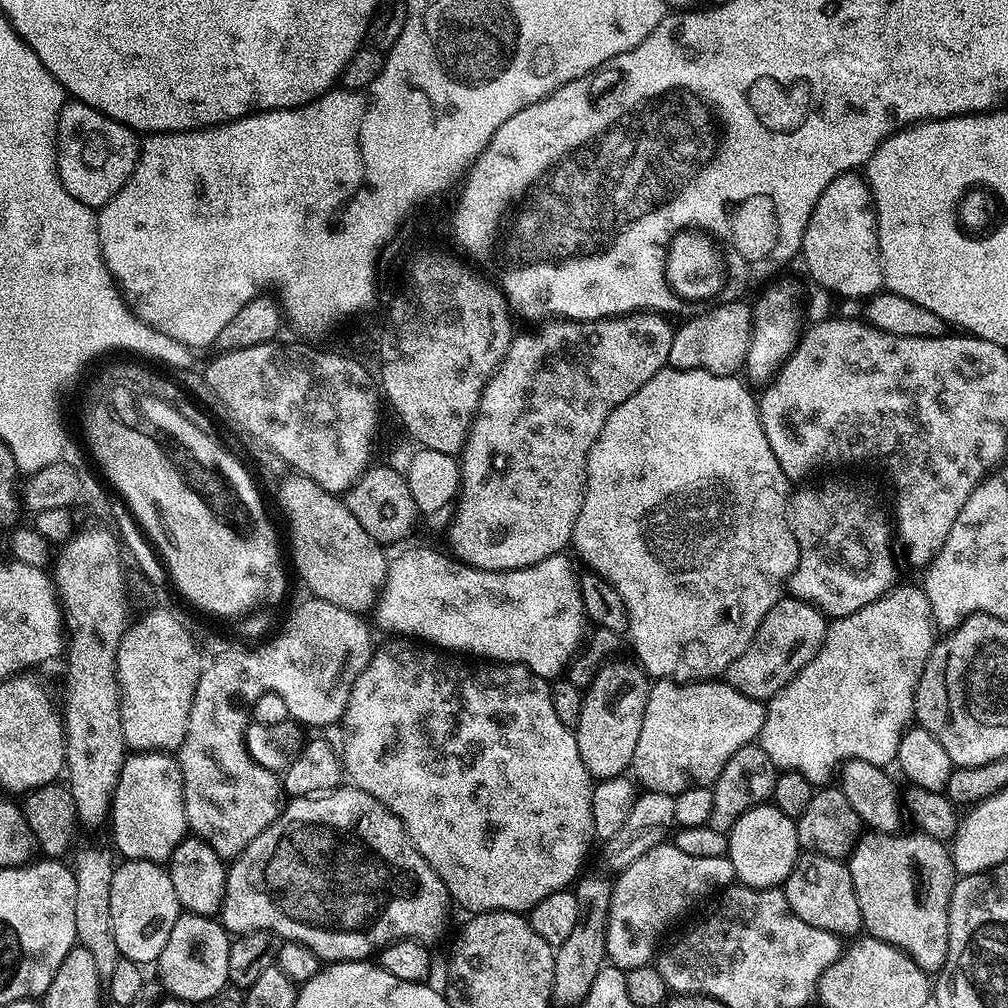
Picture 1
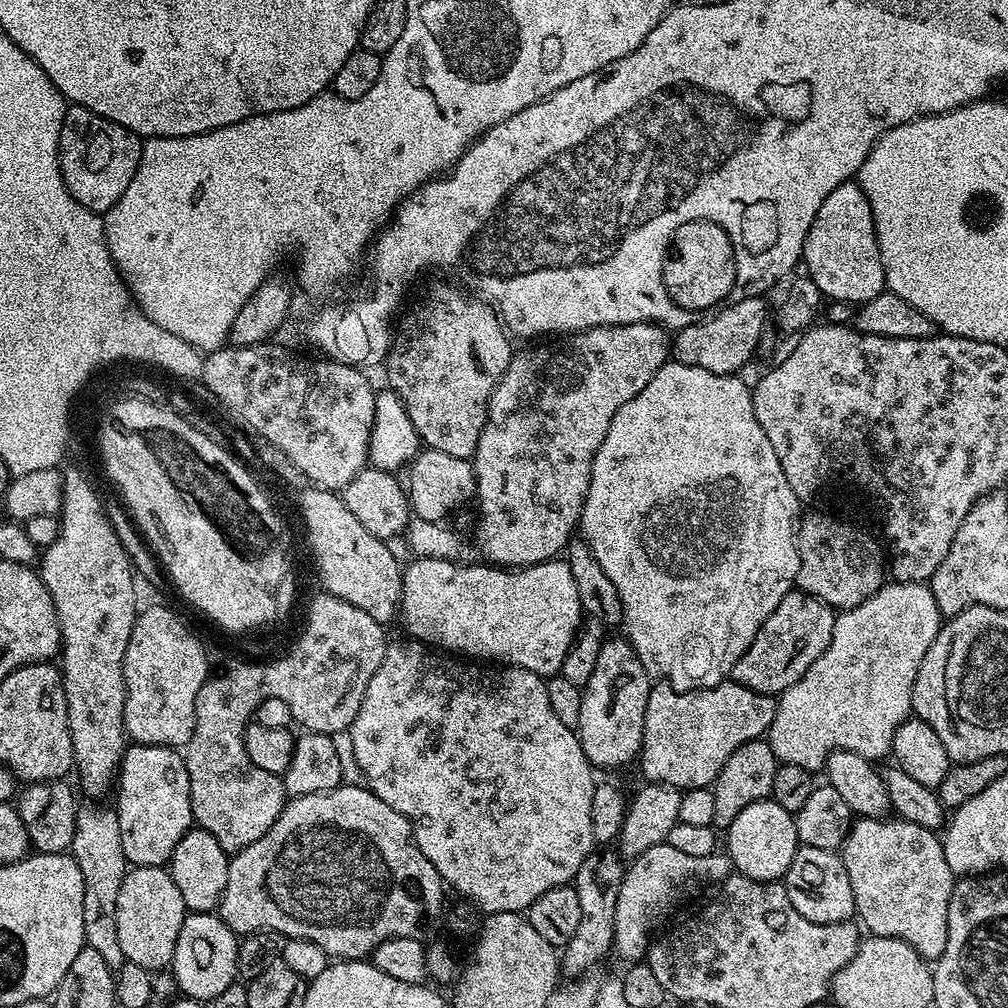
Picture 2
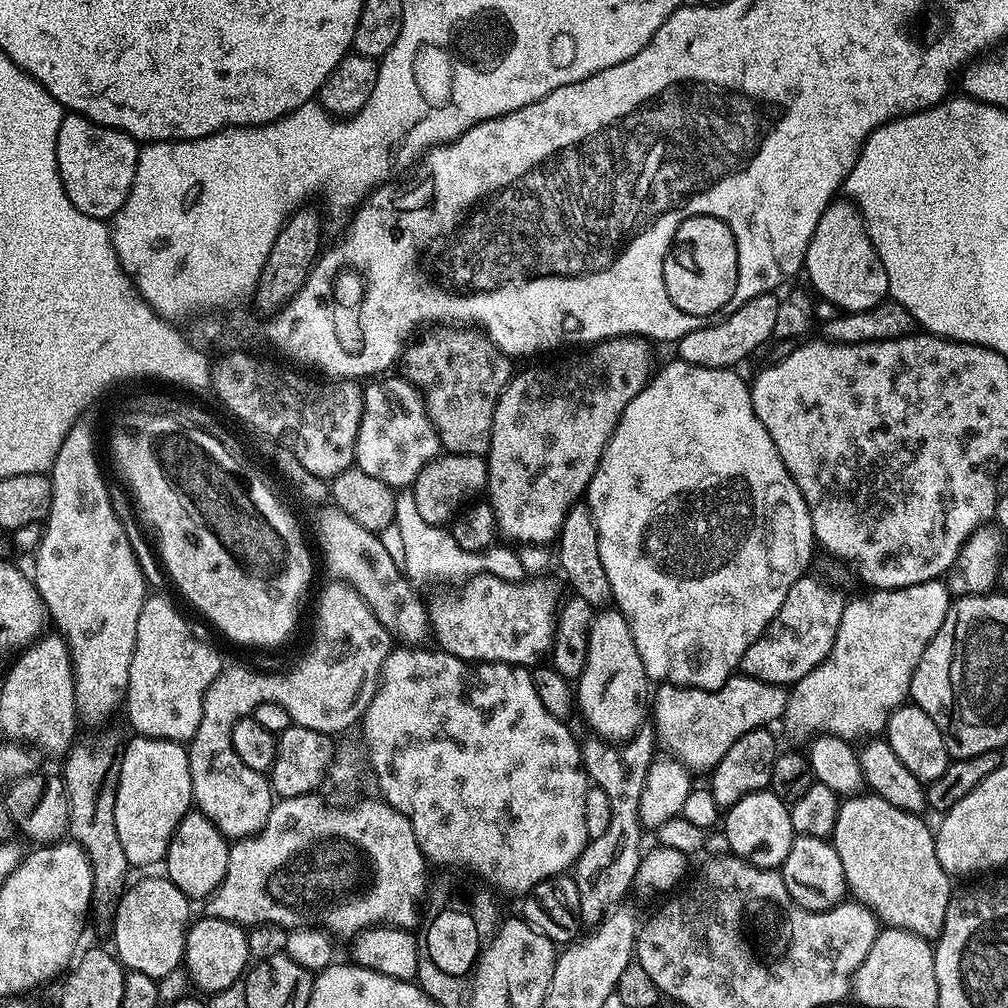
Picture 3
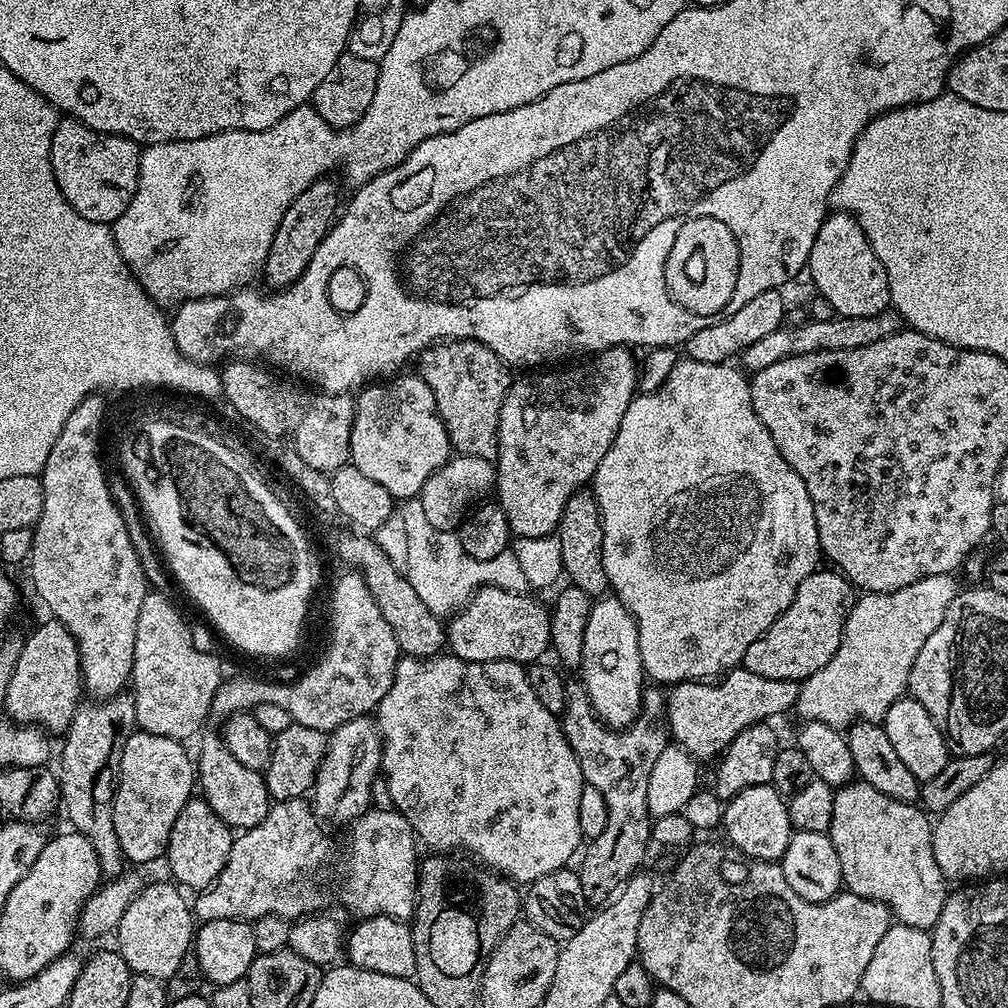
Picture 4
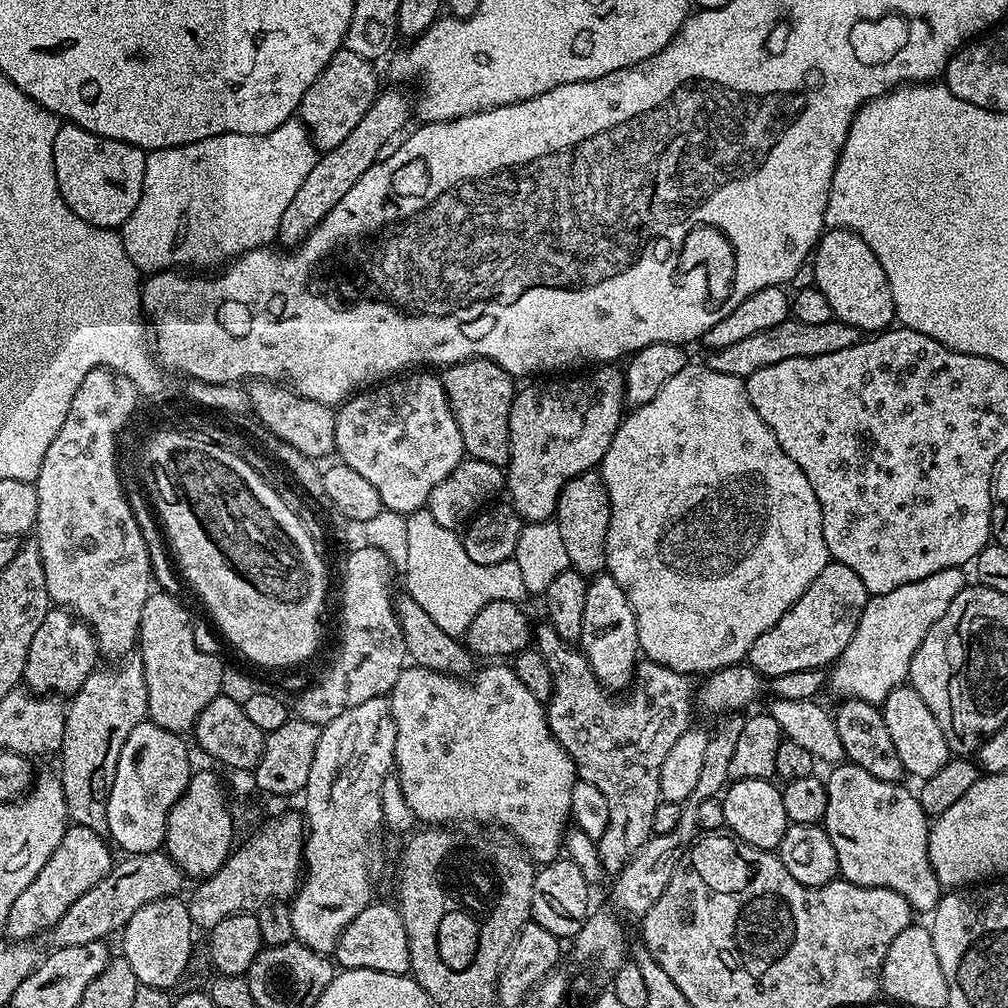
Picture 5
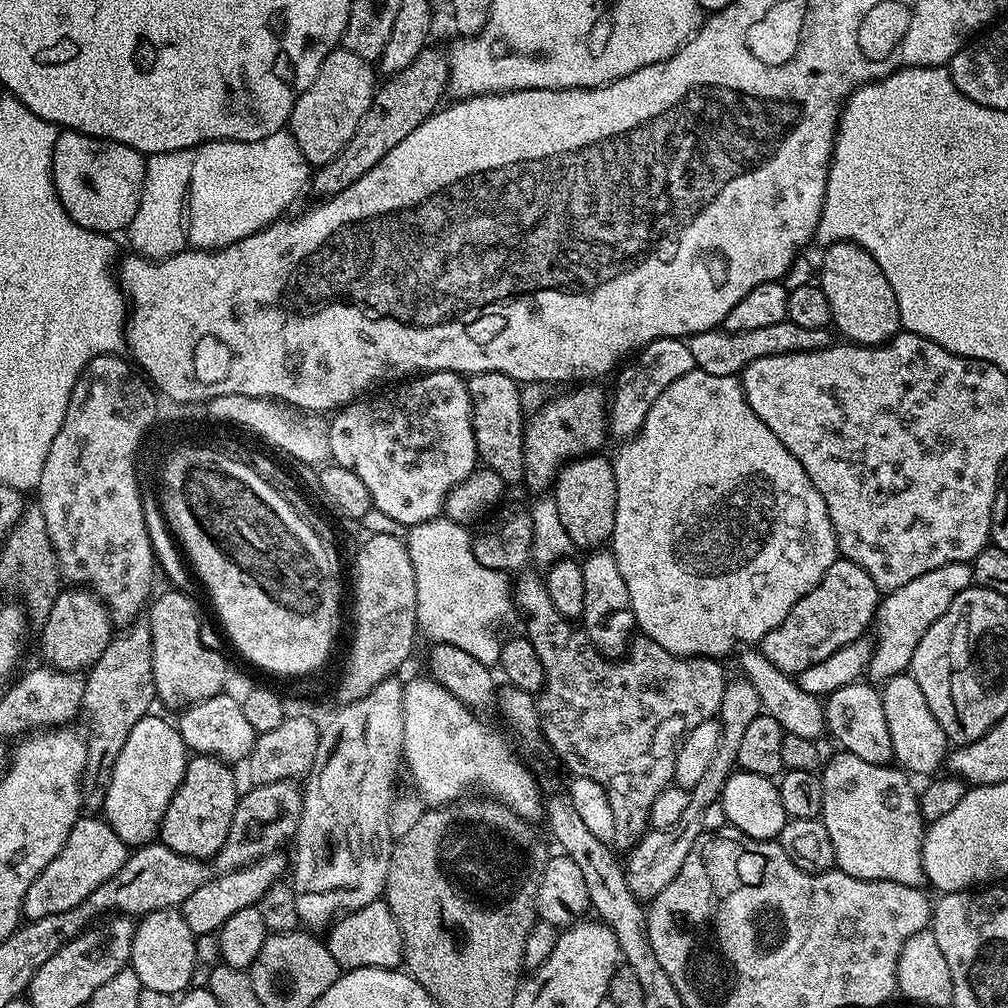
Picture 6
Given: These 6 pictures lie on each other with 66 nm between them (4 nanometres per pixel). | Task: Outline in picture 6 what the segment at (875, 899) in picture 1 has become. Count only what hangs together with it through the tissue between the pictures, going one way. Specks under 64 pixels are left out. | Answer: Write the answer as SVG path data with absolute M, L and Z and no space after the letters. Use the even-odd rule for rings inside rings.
M843 750L837 753L829 764L827 761L823 765L820 776L824 791L820 816L830 834L830 842L834 842L835 867L854 878L902 882L906 886L921 887L925 883L922 846L926 822L920 813L917 785L908 781L911 780L909 773L899 766L865 762L855 754Z

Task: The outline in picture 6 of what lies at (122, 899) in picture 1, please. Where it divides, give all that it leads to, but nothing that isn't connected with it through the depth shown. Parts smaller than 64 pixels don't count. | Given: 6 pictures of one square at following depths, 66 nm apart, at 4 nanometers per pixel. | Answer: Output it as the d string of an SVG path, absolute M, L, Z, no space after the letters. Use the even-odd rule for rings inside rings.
M163 908L147 912L145 916L139 917L136 924L130 967L134 970L134 974L138 974L144 988L162 990L162 994L176 996L193 983L192 975L196 972L196 944L198 944L198 937L192 933L190 926L186 926L186 918L179 910Z

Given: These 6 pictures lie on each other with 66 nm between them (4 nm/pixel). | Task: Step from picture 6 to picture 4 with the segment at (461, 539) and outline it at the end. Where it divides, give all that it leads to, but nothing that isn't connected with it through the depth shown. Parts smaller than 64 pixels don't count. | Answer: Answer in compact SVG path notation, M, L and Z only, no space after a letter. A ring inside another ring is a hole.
M418 498L405 499L399 505L398 513L406 526L409 546L408 581L410 586L414 586L418 598L422 598L426 606L430 606L435 616L448 618L459 612L468 603L468 599L486 584L493 584L511 592L524 592L528 588L526 574L512 551L502 551L489 560L479 560L466 554L455 531L447 532L430 526Z

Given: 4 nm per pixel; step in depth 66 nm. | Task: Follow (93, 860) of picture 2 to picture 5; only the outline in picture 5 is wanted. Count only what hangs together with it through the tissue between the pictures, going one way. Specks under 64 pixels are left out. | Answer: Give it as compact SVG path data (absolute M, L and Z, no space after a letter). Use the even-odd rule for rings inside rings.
M129 655L115 666L104 667L91 672L86 682L82 682L80 689L72 693L67 701L64 713L64 741L58 753L59 759L64 759L64 769L58 772L58 779L68 799L69 821L101 834L108 831L106 810L110 790L114 786L114 774L118 770L118 754L122 754L122 746L126 746L126 738L130 738L130 730L134 730L134 726L144 721L148 714L144 664L140 661L139 655Z

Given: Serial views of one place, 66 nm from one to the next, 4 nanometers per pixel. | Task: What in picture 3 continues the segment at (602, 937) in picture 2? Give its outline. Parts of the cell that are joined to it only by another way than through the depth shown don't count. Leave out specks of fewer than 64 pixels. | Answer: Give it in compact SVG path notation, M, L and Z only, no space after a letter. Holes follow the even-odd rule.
M641 730L636 733L635 737L623 746L611 746L609 743L603 742L598 738L591 738L592 740L583 741L582 744L582 755L584 758L584 770L588 773L589 781L595 787L601 788L602 790L606 790L606 798L610 798L610 827L606 830L606 834L602 834L602 838L594 838L593 840L589 840L588 845L582 850L582 854L576 859L574 865L574 879L576 881L576 885L578 886L578 898L580 899L580 922L581 925L588 926L597 926L603 923L605 917L609 916L610 913L617 911L620 899L623 898L624 895L627 894L628 891L633 891L635 882L636 882L636 871L638 870L638 866L640 865L640 857L642 855L642 847L640 848L640 832L642 833L642 825L640 822L640 803L642 802L642 786L646 786L646 778L648 777L648 771L650 770L650 766L652 765L654 759L654 753L652 753L652 744L654 748L654 736L651 731Z

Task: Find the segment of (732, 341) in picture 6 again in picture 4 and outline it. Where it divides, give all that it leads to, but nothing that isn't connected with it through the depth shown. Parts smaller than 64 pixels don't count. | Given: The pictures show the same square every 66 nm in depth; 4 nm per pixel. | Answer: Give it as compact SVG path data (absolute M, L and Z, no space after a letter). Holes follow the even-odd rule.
M885 310L873 316L835 316L830 318L830 322L809 319L807 323L796 324L793 328L782 326L774 330L774 334L766 334L766 338L758 338L758 342L746 346L746 350L738 357L743 371L755 374L766 370L766 366L774 366L774 362L782 362L798 354L822 350L854 350L858 346L870 346L870 342L882 342L882 338L890 338L902 330L902 321L895 310Z

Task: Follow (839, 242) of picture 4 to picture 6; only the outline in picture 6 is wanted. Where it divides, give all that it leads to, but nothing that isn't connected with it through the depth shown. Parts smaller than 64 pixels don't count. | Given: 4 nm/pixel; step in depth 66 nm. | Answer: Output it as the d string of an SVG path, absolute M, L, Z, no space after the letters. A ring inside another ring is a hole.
M849 240L829 244L823 252L818 283L830 302L835 331L840 331L845 341L865 346L885 344L892 339L901 331L902 325L898 314L898 298L894 298L894 290L890 290L890 282L886 282L882 266L874 262L865 248Z

